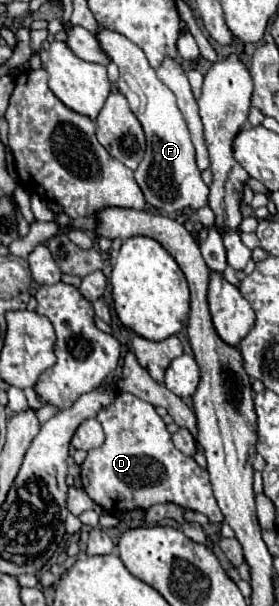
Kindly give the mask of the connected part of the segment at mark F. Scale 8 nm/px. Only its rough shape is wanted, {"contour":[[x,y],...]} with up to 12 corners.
{"contour":[[99,24],[119,90],[147,136],[135,180],[167,214],[209,188],[173,92],[143,50]]}

